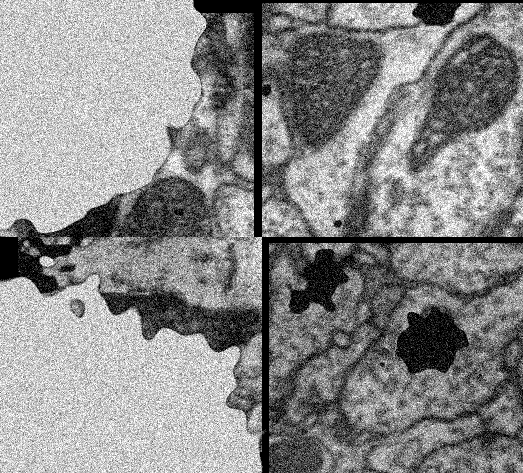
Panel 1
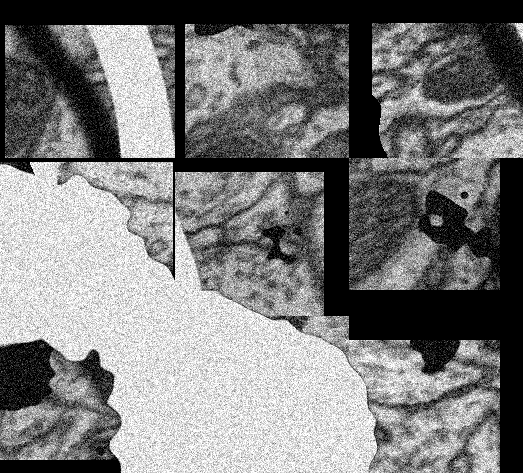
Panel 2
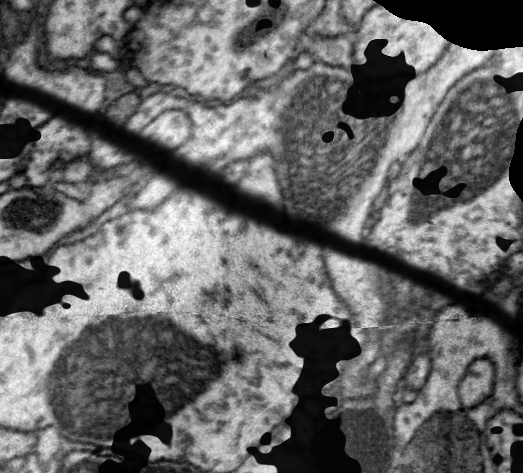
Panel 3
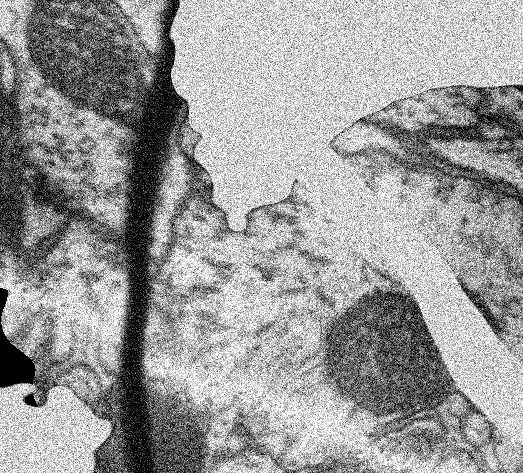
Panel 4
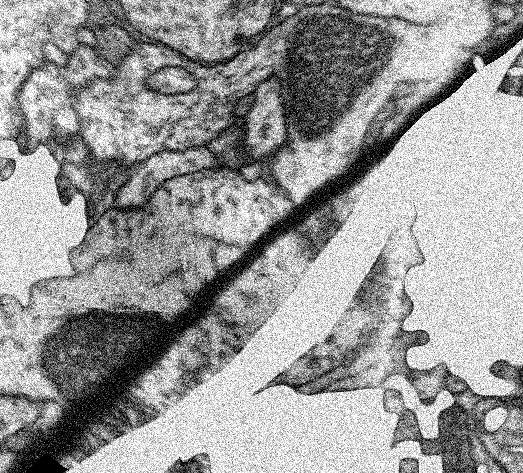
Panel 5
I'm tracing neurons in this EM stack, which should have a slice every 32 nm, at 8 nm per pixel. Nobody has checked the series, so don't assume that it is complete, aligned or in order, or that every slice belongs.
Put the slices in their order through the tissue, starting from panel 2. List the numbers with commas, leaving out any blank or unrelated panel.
2, 1, 5, 3, 4

